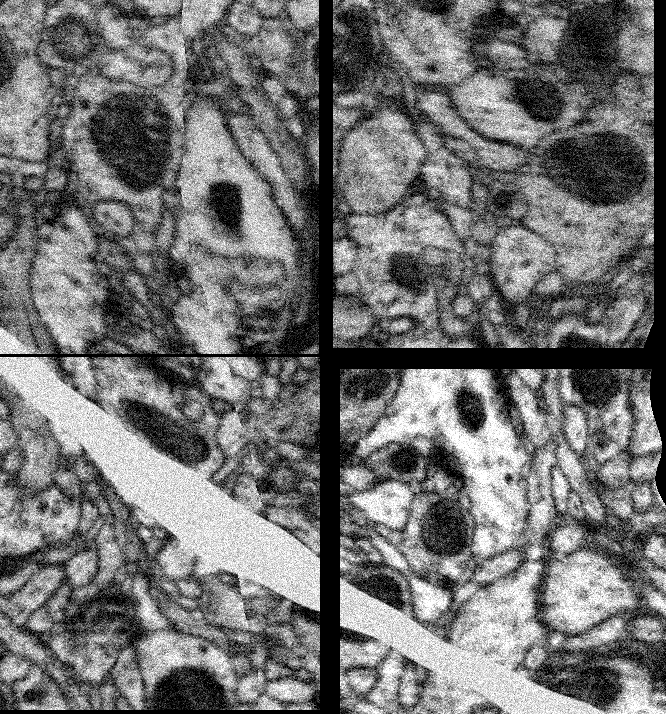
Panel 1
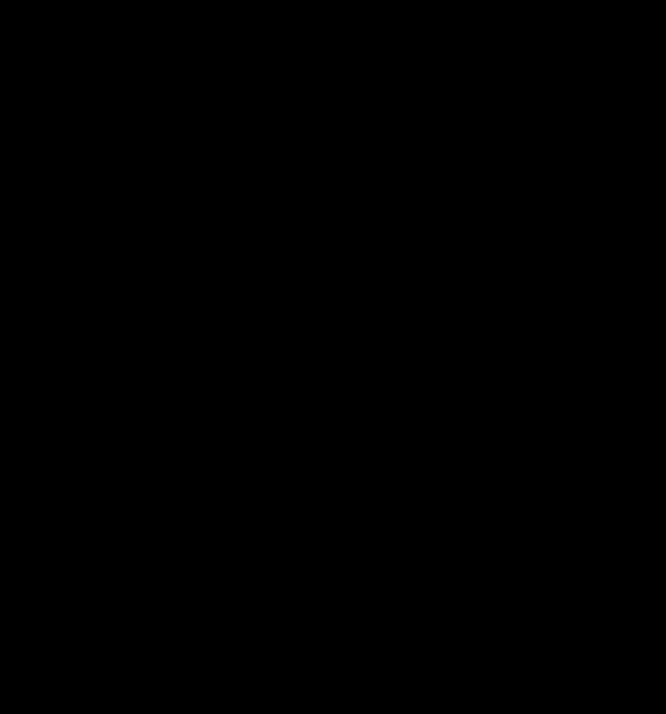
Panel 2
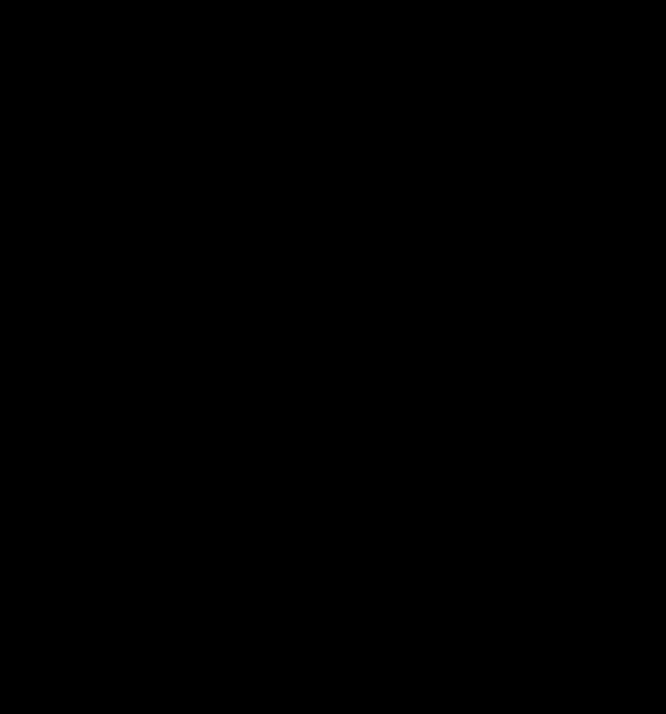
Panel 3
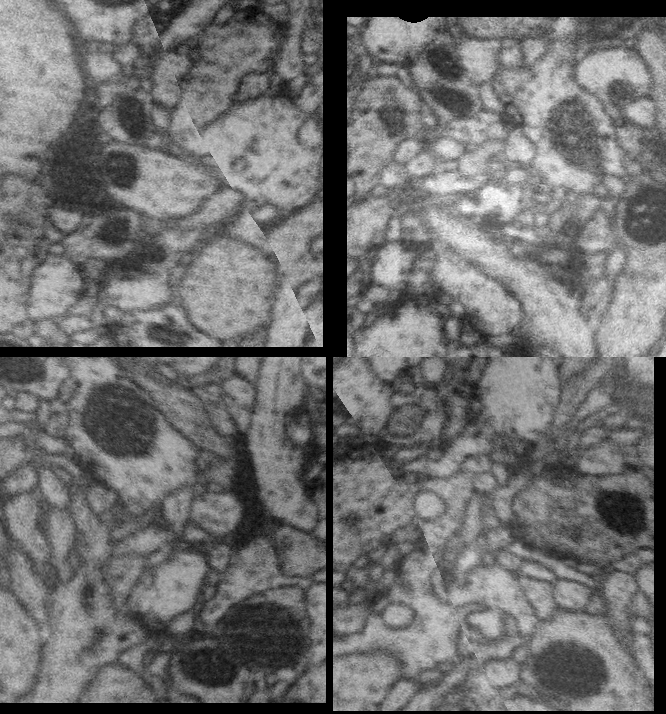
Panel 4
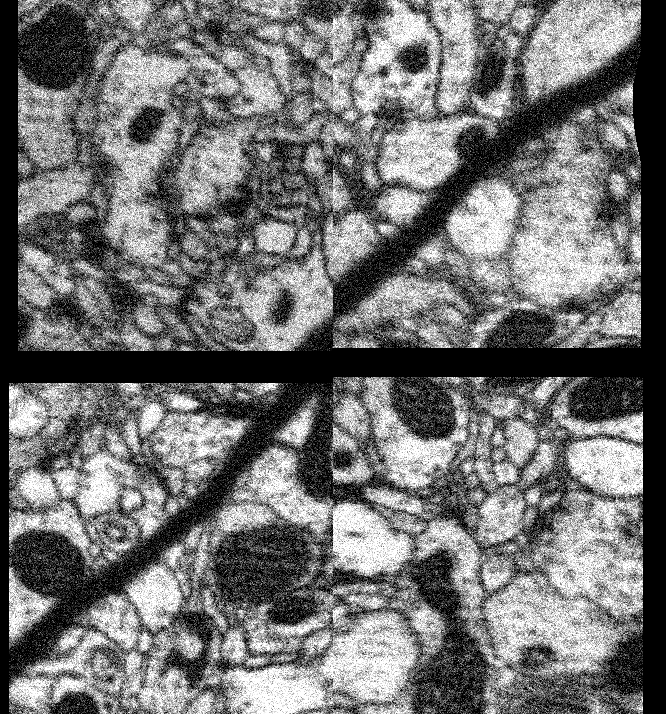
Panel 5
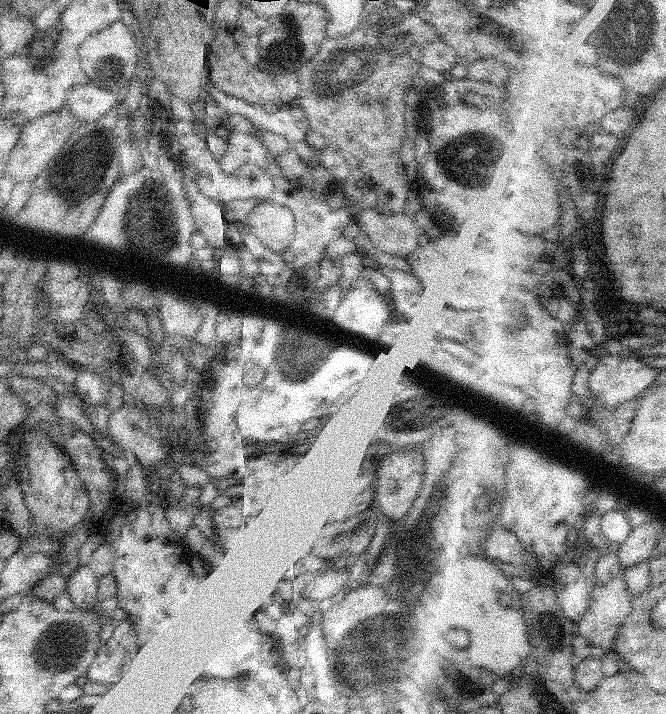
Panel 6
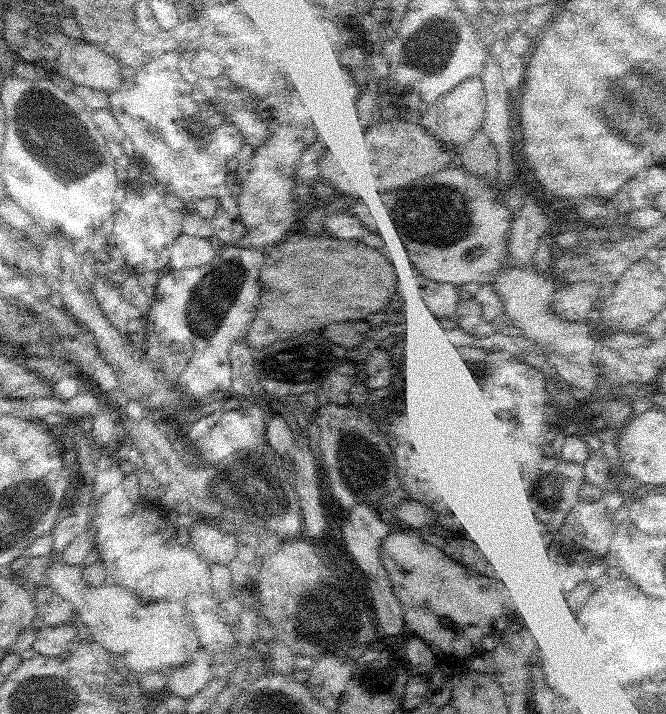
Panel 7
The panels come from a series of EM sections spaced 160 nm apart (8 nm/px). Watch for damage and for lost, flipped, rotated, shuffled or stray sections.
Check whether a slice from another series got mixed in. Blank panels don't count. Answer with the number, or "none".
none

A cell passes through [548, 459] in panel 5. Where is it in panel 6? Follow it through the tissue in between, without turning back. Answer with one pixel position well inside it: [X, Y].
[642, 544]

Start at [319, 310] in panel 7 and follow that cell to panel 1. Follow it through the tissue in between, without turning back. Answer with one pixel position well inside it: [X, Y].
[378, 159]

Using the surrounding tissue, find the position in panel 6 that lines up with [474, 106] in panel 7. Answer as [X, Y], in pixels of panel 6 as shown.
[537, 215]

